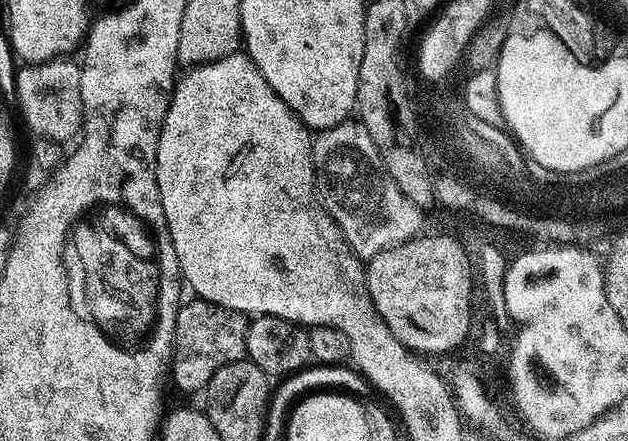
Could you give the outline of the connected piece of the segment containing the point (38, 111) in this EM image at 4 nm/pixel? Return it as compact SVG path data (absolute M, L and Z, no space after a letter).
M68 57L51 59L49 63L29 63L21 66L16 72L16 98L20 103L20 111L24 114L24 123L33 131L33 136L49 139L52 142L67 144L67 139L75 140L84 125L84 110L82 109L82 70L79 62L71 63Z

